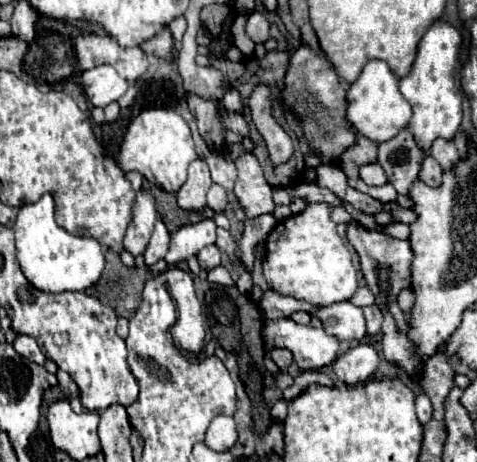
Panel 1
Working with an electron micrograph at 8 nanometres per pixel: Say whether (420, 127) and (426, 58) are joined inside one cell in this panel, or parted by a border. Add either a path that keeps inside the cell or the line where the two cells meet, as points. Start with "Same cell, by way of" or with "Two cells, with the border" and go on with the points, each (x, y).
Same cell, by way of (419, 123), (430, 111), (428, 86)

